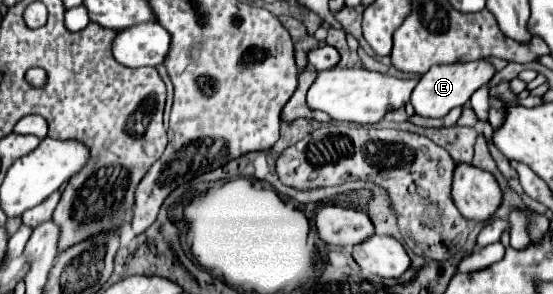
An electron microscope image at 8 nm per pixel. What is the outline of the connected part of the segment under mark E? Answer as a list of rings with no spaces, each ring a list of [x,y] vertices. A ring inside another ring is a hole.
[[[474,60],[466,64],[446,64],[446,66],[432,66],[416,84],[410,104],[414,106],[416,114],[428,116],[428,118],[444,118],[452,108],[464,106],[474,90],[478,90],[482,84],[486,84],[494,76],[494,68],[484,60]]]

